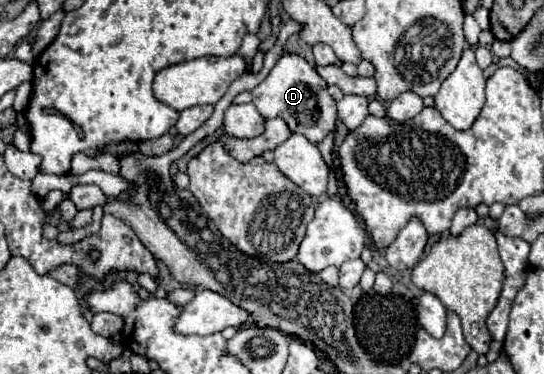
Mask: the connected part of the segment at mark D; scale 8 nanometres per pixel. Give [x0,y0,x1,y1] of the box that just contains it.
[251,54,337,144]

